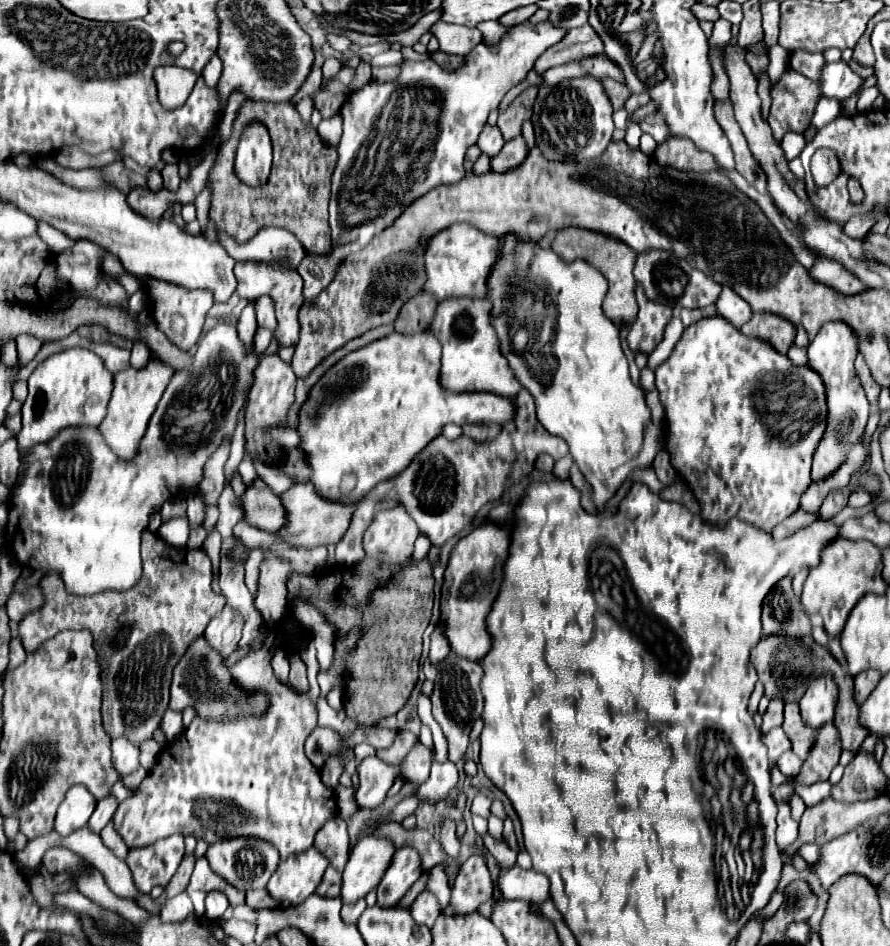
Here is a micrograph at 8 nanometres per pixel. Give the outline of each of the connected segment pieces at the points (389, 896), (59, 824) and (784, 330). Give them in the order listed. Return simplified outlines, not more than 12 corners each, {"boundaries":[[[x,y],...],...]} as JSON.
{"boundaries":[[[399,848],[377,886],[377,904],[393,908],[421,878],[415,848]],[[81,784],[57,810],[55,832],[65,838],[91,818],[95,796]],[[753,314],[745,336],[767,340],[787,354],[795,326],[775,314]]]}

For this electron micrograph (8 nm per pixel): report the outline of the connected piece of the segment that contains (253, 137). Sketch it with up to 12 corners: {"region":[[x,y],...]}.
{"region":[[263,124],[243,130],[235,172],[263,186],[271,168],[271,138]]}

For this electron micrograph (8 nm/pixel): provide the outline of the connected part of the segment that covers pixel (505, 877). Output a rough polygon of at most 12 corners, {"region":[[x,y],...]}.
{"region":[[499,866],[499,892],[509,900],[543,902],[547,876]]}

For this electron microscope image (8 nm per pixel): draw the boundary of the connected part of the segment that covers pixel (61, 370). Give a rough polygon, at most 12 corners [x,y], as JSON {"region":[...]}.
{"region":[[87,348],[29,376],[17,448],[99,426],[113,374]]}

